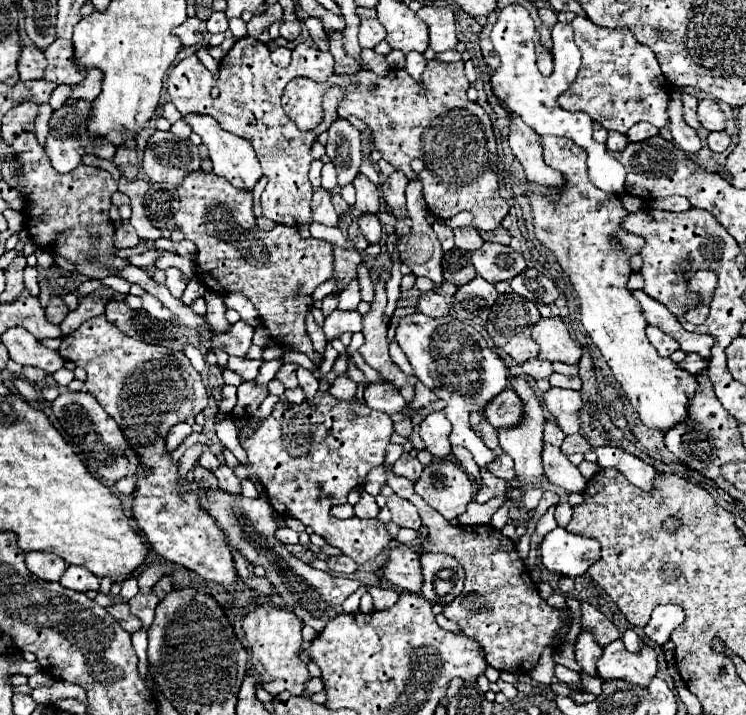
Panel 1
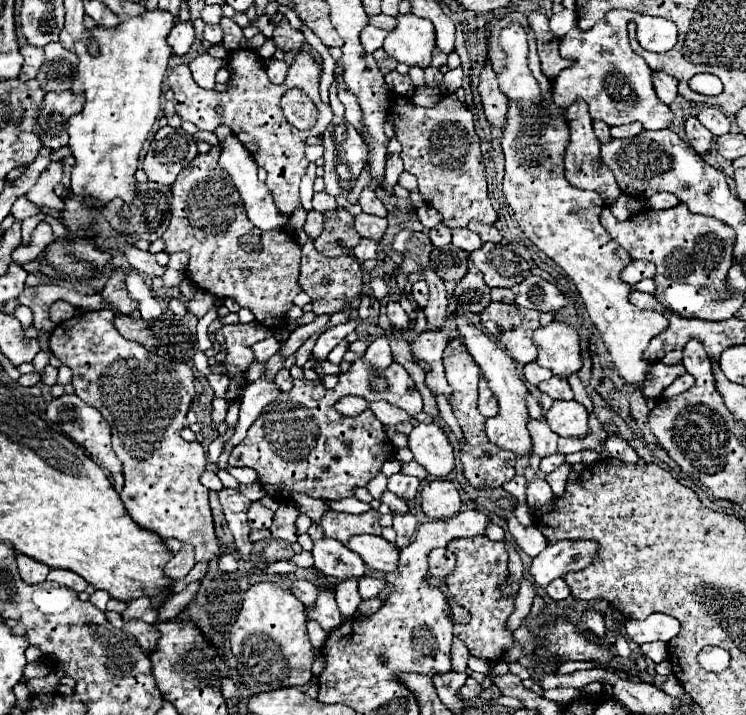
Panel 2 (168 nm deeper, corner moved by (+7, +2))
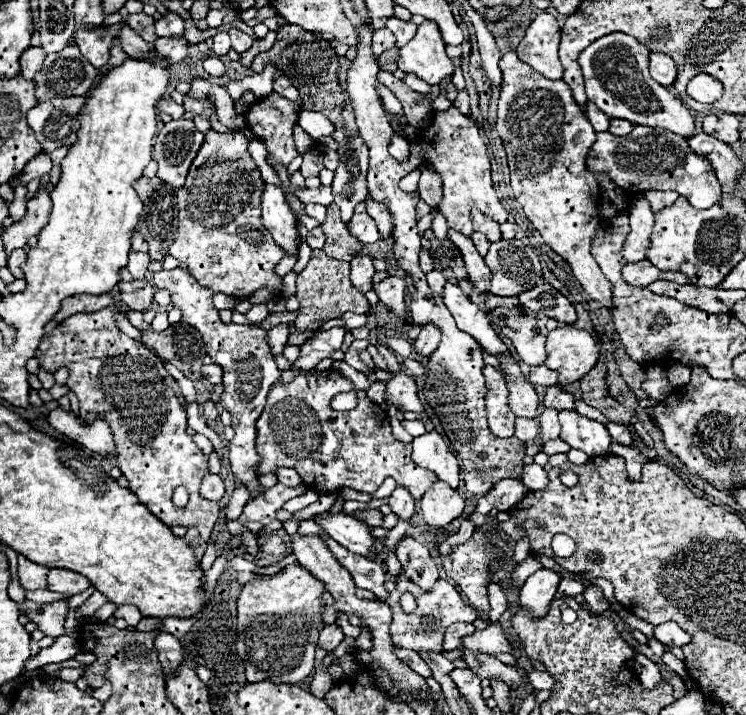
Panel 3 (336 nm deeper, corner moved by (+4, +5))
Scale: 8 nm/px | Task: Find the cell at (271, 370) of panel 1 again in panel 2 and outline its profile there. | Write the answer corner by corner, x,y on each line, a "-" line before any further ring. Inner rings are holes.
319,315
313,323
307,323
307,325
295,329
295,331
291,333
291,337
281,343
281,353
283,353
285,357
289,357
291,353
295,353
315,331
319,331
321,327
325,327
327,321
329,321
329,315

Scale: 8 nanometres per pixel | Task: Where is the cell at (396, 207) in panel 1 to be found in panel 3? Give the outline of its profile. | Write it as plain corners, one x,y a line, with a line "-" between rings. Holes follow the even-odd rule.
394,134
394,136
392,136
392,142
390,142
390,154
392,154
398,162
408,160
408,156
410,156
410,144
408,144
408,140

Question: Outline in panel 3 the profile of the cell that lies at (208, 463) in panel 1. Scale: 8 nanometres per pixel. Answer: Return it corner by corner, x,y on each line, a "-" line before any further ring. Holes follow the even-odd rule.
206,474
202,478
202,486
200,486
200,494
204,494
204,498
208,500
220,500
224,496
224,482
220,474

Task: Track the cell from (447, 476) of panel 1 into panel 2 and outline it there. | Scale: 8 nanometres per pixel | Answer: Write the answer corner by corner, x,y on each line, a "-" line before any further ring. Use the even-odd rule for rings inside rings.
427,481
421,487
421,511
431,519
447,519
461,509
461,497
451,481

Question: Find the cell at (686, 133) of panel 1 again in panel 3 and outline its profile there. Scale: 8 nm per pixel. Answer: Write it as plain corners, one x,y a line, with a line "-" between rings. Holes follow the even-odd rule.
650,54
650,74
658,84
672,88
676,82
676,64
666,54

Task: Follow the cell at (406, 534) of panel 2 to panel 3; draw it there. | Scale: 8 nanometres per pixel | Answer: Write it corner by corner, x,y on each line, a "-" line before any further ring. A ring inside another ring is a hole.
402,536
402,540
398,542
398,550
396,556
406,572
406,576
420,584
422,590
430,590
434,580
438,578
438,566
434,564
434,560
430,558
430,550
416,542
412,536

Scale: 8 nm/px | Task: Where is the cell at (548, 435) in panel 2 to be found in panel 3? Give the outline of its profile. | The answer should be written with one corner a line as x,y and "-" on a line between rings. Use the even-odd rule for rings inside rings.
500,358
502,366
506,368
508,380
508,390
510,390
510,408
516,416
524,418
536,418
538,416
538,394
534,392
534,386
526,382
526,378
520,372
520,366
516,360
510,358

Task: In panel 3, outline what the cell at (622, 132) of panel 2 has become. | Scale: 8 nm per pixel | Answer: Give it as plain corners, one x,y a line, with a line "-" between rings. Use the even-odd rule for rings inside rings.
612,120
612,122
610,122
608,132
616,134
616,136
626,136
632,128
634,128
634,124
632,124
632,122
628,122
628,120

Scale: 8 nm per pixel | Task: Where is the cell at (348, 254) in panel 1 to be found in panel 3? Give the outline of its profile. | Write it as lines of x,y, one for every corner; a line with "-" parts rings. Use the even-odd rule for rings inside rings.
312,250
308,266
298,274
296,280
296,296
300,300
300,316
296,318
296,334
306,330
318,330
324,322
338,318
344,312
356,312
366,314
370,310
370,304
366,296
356,290
350,282
350,262
336,262
328,258
322,250

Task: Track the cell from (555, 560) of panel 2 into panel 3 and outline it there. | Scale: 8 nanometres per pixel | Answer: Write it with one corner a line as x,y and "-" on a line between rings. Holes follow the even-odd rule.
540,568
536,570
522,586
520,590
520,600
518,604
526,610
530,610
532,618
540,618
548,612
548,604
552,602
556,588
560,584
562,576
554,570

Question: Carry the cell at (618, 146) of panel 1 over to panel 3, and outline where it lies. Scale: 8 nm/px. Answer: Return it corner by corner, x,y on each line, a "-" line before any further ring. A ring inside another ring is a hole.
592,102
586,104
586,118
590,120
590,124
594,126
596,132
606,132
610,126
610,118
600,108
596,108

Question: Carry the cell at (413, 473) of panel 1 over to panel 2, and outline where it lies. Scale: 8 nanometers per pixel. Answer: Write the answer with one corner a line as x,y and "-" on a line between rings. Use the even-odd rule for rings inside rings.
395,473
389,477
389,491
403,501
413,501
419,493
419,485
421,481
417,481
415,477
405,477
403,473

